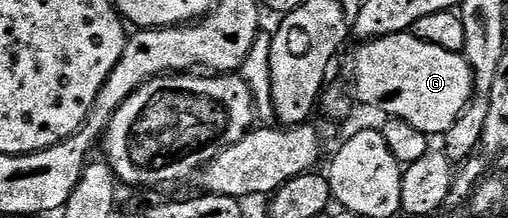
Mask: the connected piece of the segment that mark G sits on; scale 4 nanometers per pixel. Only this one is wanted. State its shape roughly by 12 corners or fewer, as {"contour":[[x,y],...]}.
{"contour":[[411,32],[352,58],[355,97],[442,136],[472,69]]}

